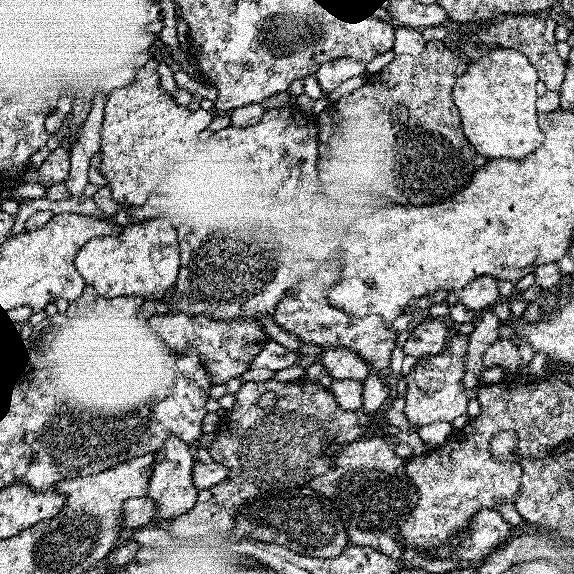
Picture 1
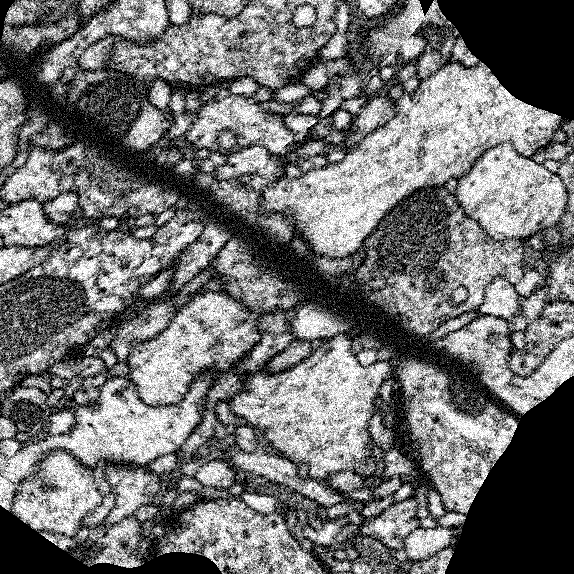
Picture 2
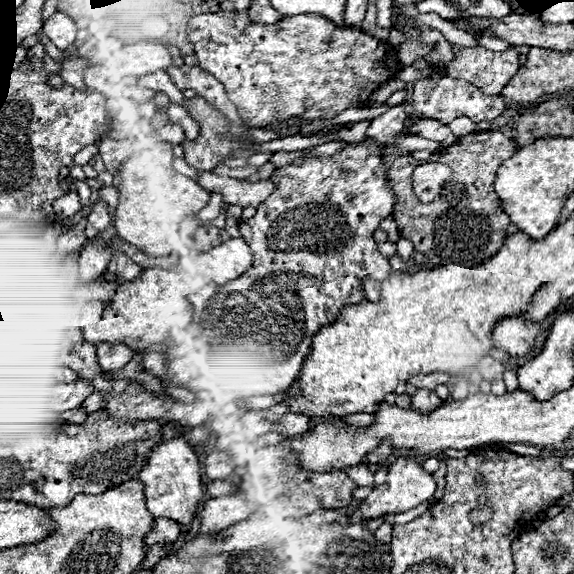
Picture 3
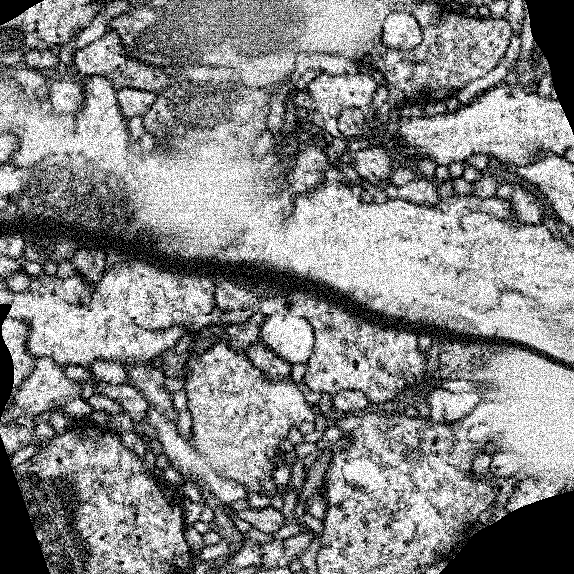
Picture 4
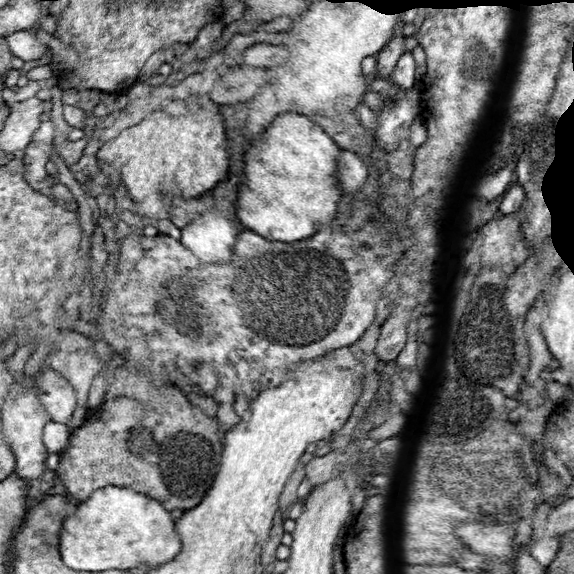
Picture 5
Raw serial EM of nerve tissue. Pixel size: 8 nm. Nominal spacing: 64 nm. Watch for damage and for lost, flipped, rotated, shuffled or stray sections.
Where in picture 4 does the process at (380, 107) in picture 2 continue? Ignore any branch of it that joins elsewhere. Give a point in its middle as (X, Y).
(420, 189)

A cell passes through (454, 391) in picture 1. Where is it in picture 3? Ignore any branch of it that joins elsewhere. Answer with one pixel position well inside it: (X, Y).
(407, 483)

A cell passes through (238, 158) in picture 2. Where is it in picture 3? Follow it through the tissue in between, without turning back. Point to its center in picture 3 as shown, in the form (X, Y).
(425, 400)

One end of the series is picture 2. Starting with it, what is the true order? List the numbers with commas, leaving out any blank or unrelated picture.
2, 1, 4, 5, 3

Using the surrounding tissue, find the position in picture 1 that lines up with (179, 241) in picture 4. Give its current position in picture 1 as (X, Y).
(182, 352)

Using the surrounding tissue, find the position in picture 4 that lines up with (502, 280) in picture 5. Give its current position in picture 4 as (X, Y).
(122, 38)

